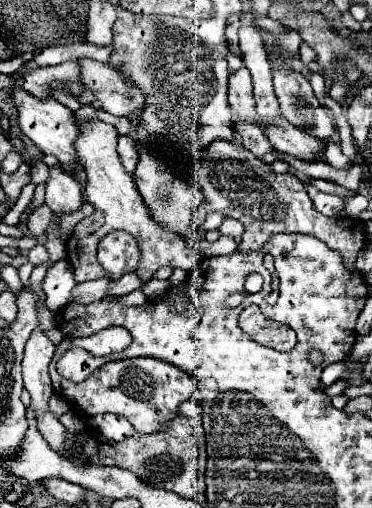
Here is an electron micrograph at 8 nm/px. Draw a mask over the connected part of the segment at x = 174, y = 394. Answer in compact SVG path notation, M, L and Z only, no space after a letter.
M66 338L60 344L56 345L54 356L50 361L50 377L52 377L52 387L54 391L76 403L78 409L84 409L86 415L100 415L100 413L114 413L114 415L124 415L138 433L154 433L162 429L162 423L170 421L172 417L178 415L178 405L192 399L194 391L196 391L196 381L192 377L188 377L184 371L178 371L176 367L160 361L160 359L152 359L152 357L140 357L140 359L128 359L128 361L112 361L108 365L102 365L100 369L96 369L96 373L92 377L88 377L82 383L72 383L64 377L58 375L56 364L60 357L66 352L62 351L64 345L70 345L70 339L86 339L86 338Z

